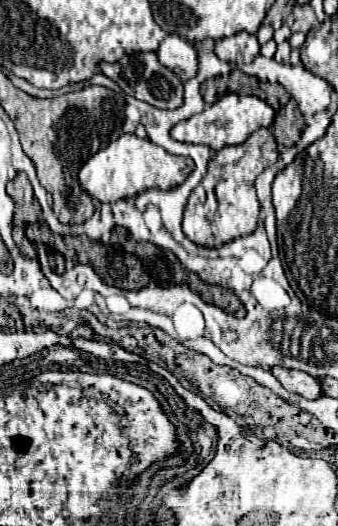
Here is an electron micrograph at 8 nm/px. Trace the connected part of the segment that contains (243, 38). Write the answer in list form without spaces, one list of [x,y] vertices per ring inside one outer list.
[[[236,33],[232,37],[224,37],[216,41],[214,53],[218,55],[218,59],[232,63],[232,65],[242,65],[242,63],[250,63],[260,51],[258,39],[256,35],[250,33]]]

